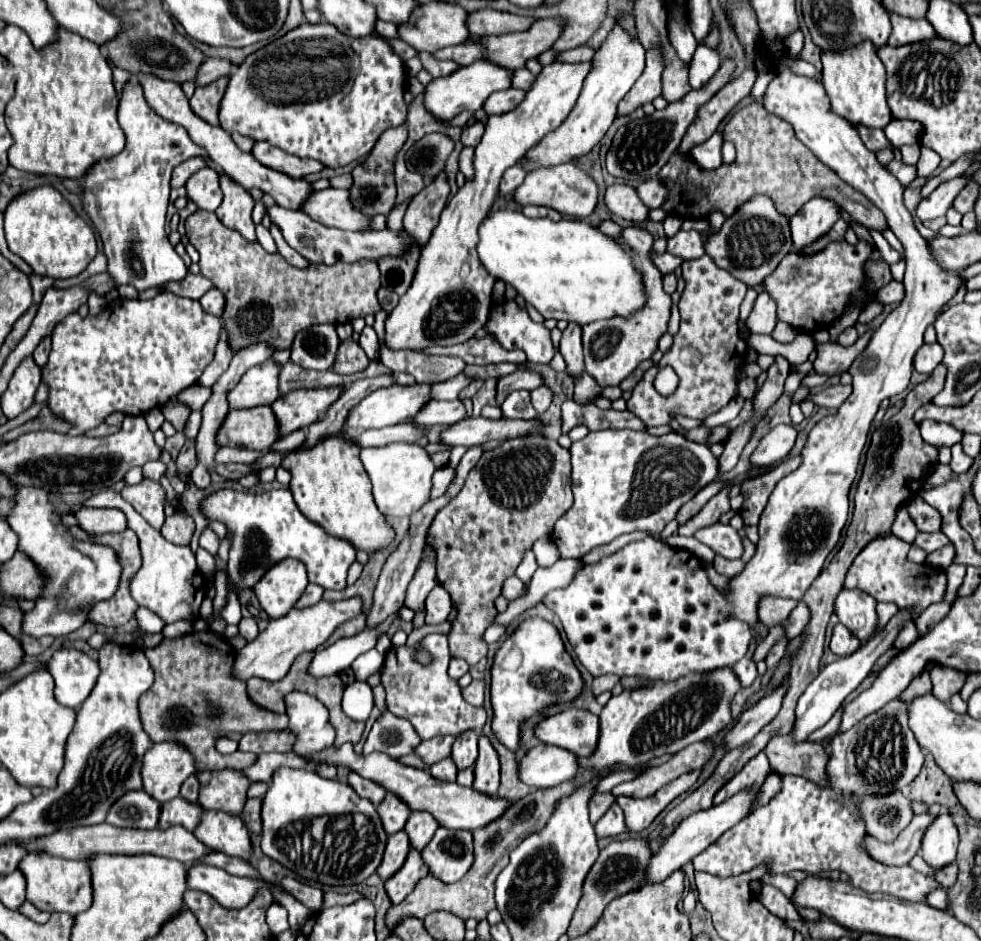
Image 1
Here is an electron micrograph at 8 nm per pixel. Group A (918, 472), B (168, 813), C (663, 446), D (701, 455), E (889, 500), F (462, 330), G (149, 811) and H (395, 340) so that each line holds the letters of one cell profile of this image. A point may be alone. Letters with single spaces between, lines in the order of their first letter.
A E
B
C D
F H
G

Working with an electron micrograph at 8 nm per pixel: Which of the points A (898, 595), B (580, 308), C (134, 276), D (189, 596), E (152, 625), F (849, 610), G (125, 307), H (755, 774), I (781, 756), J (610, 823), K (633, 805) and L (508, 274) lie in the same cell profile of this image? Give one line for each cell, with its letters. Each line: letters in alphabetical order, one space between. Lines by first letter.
A
B L
C
D
E
F
G
H
I
J
K

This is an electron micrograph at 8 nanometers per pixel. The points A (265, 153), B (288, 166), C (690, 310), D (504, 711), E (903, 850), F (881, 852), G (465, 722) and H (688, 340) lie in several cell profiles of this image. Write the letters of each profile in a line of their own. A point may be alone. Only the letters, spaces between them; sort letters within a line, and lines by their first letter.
A B
C H
D
E F
G

